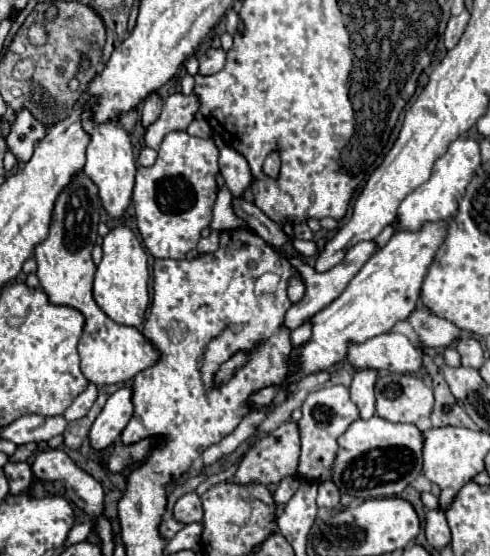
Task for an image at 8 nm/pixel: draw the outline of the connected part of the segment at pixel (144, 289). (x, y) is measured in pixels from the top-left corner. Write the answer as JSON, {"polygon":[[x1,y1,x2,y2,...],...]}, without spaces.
{"polygon":[[119,225,111,229,103,237,103,261,97,267,95,273,95,285,93,285,93,297,97,305,117,323,121,325,131,325,139,327,143,325,145,311,149,305,149,265,147,265,147,255,135,237,135,233]]}

